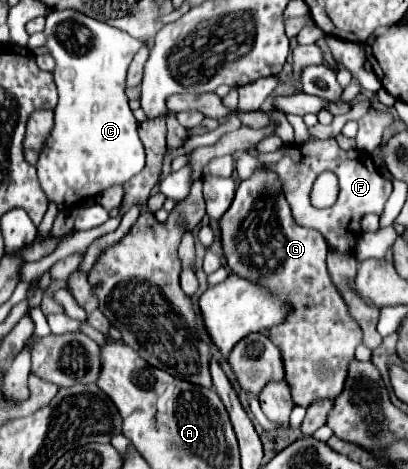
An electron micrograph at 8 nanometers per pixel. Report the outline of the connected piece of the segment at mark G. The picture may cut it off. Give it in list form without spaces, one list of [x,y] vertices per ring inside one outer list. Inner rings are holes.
[[[257,166],[255,172],[243,180],[235,192],[235,200],[231,208],[225,212],[225,216],[219,220],[221,228],[221,240],[225,250],[227,266],[249,280],[259,282],[261,286],[269,288],[277,296],[289,300],[295,308],[293,314],[289,314],[289,320],[281,326],[275,326],[269,330],[271,342],[281,350],[283,364],[285,364],[285,378],[291,388],[293,402],[297,406],[309,408],[311,404],[319,400],[335,402],[337,396],[341,396],[341,388],[345,388],[345,376],[349,372],[349,364],[355,360],[355,348],[361,344],[363,332],[357,320],[351,316],[347,302],[339,294],[339,290],[333,286],[327,268],[325,268],[325,254],[329,250],[325,238],[315,228],[299,226],[293,220],[293,214],[289,210],[289,204],[283,196],[281,180],[273,172],[269,172],[265,166]],[[261,196],[269,210],[261,208]]]

